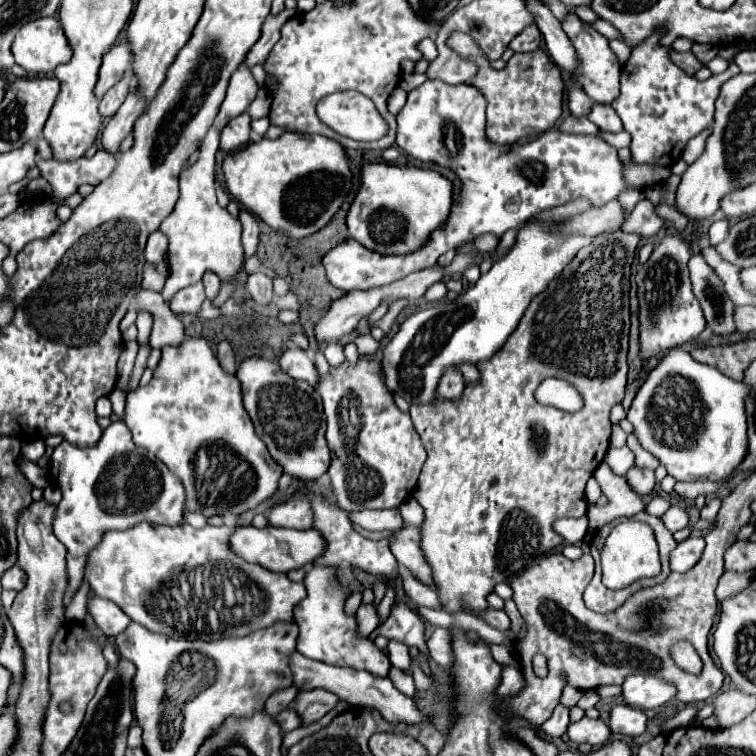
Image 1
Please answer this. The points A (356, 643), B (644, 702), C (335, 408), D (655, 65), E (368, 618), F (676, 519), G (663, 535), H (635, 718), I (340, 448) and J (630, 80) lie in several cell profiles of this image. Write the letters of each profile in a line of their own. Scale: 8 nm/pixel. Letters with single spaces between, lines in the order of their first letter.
A
B
C I
D J
E
F
G
H

